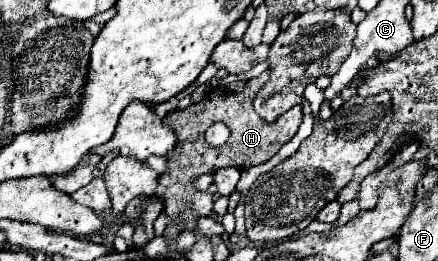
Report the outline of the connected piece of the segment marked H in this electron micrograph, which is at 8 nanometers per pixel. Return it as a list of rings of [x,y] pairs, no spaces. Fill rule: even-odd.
[[[265,71],[258,77],[250,79],[241,94],[232,93],[228,89],[212,87],[200,103],[192,103],[188,109],[176,109],[164,117],[164,123],[178,135],[178,151],[170,155],[168,169],[160,173],[158,187],[156,187],[156,197],[160,197],[166,203],[166,211],[174,215],[182,203],[194,203],[200,215],[208,215],[213,209],[213,198],[198,197],[198,191],[190,187],[190,177],[202,175],[202,173],[214,173],[220,167],[238,167],[238,169],[248,169],[252,165],[268,161],[286,141],[290,141],[300,123],[302,123],[302,107],[294,105],[292,109],[286,111],[286,115],[280,115],[274,123],[266,123],[260,115],[254,111],[253,101],[256,93],[268,82],[270,72]],[[222,121],[230,129],[230,139],[222,147],[210,147],[204,143],[204,131],[214,123]]]

